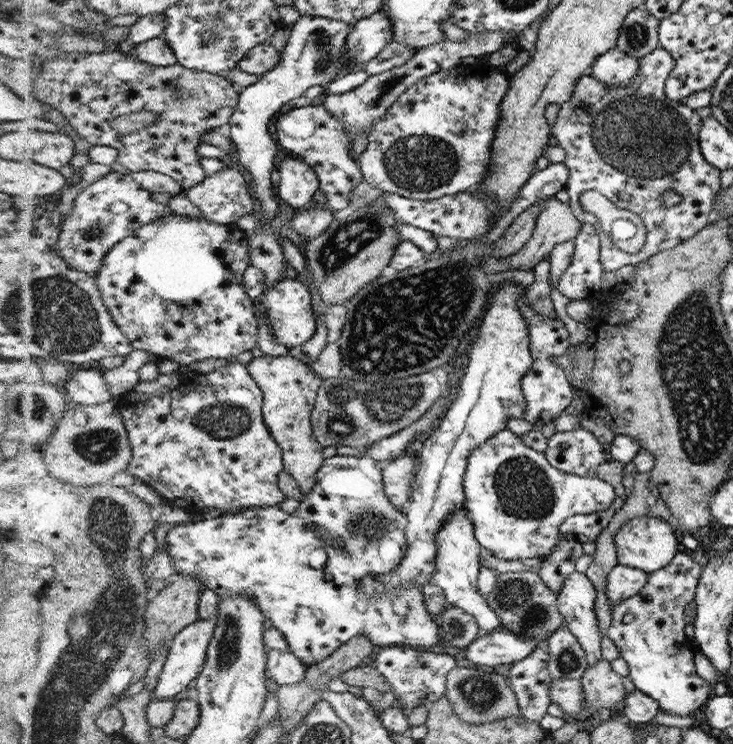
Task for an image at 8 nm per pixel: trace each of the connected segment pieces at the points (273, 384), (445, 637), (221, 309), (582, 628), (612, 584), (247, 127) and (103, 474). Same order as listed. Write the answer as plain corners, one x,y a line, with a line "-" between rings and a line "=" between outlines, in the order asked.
289,354
256,357
249,364
249,369
265,392
265,421
270,427
270,434
278,438
278,446
282,446
284,470
296,480
304,498
304,495
313,490
318,469
325,462
322,455
324,447
313,433
312,425
312,412
317,403
317,390
322,386
322,378
311,370
310,365
=
446,605
444,613
440,613
436,619
435,626
442,644
446,647
464,650
480,634
480,628
474,617
460,608
=
174,212
119,243
106,256
106,264
97,277
105,303
134,348
189,365
208,358
230,360
259,346
258,306
245,287
245,272
253,266
253,258
251,237
244,229
=
574,571
565,578
557,594
560,612
565,616
564,625
574,634
592,667
602,661
600,642
603,638
594,613
596,588
586,573
=
617,563
607,576
607,592
610,607
626,601
642,589
649,580
649,573
632,566
=
301,16
294,24
280,60
270,72
259,77
257,83
246,87
241,93
238,109
228,128
233,141
235,159
244,166
251,180
252,192
261,202
266,218
274,218
279,213
278,202
272,198
270,174
276,170
276,142
270,136
270,120
286,102
293,101
305,94
310,86
317,84
326,88
329,82
341,76
342,63
346,62
345,44
352,32
348,22
338,19
=
114,399
110,403
79,404
70,409
58,424
53,437
42,448
49,472
72,486
92,486
110,482
117,474
127,470
134,458
134,453
130,433
123,417
124,408
120,407
119,403
119,399

